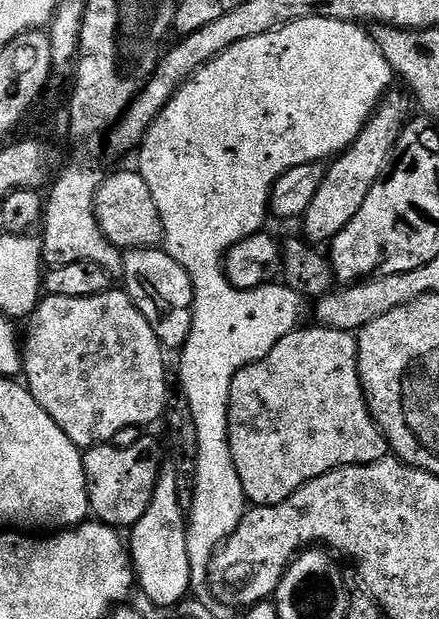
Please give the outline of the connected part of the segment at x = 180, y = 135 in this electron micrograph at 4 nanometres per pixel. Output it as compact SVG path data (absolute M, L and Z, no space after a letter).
M302 18L295 20L294 23L289 24L286 29L286 34L273 34L271 36L259 36L258 38L246 38L242 42L238 42L234 46L230 46L230 50L226 50L218 58L214 58L204 68L199 68L187 82L174 94L174 98L162 110L162 114L158 114L158 118L153 122L150 130L146 134L143 144L138 149L138 157L140 156L140 165L138 171L140 177L146 182L146 186L150 186L150 195L154 197L155 204L158 205L158 214L162 214L162 230L164 231L164 243L162 245L163 251L170 254L170 258L174 258L174 262L178 262L178 266L182 266L182 270L186 270L186 274L192 280L192 329L186 338L183 348L179 349L178 356L180 356L180 384L178 384L179 391L184 393L188 399L190 406L190 414L194 414L194 427L198 430L198 462L196 463L196 489L194 490L194 498L192 499L192 507L190 515L187 517L186 523L188 526L188 537L186 538L186 554L190 554L190 574L192 575L191 591L195 593L200 600L208 602L213 599L211 588L208 587L208 571L212 565L212 559L216 553L216 549L230 538L230 534L234 534L234 530L238 530L238 526L242 522L244 513L246 511L246 501L244 499L244 491L242 490L242 478L238 478L238 470L234 466L234 458L230 454L230 442L228 441L228 403L230 402L230 386L234 382L234 378L238 374L238 370L242 370L246 366L250 366L254 362L258 362L262 358L266 358L266 354L270 354L270 350L274 350L274 346L278 346L278 342L282 342L282 338L286 338L286 334L295 332L300 320L300 304L302 304L301 297L295 294L283 294L284 296L272 296L272 288L265 286L257 288L251 292L241 292L240 289L231 287L224 273L224 258L229 250L238 242L242 242L246 237L253 236L256 232L261 231L265 227L264 219L269 219L270 209L268 206L268 199L270 198L270 190L274 186L274 182L282 174L286 174L290 170L294 170L294 166L302 166L303 164L319 164L321 162L331 161L333 158L341 155L346 149L353 144L358 138L358 134L366 126L368 119L372 117L372 113L376 111L378 105L383 101L386 93L393 87L394 73L390 65L386 62L386 58L382 54L382 50L376 45L375 39L371 35L368 36L363 32L361 25L356 22L349 22L347 20L331 20L330 18Z

